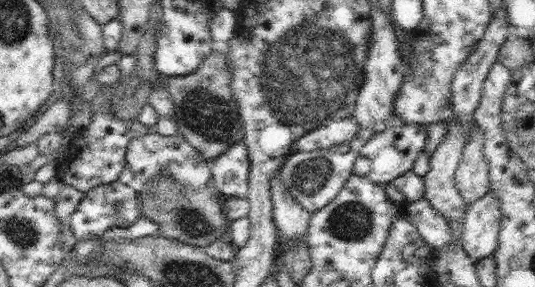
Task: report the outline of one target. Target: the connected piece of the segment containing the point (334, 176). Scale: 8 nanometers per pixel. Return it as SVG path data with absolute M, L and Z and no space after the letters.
M359 125L358 137L351 142L338 144L331 148L301 152L294 149L284 160L280 175L289 194L310 213L327 206L343 188L347 179L353 173L353 167L359 154L359 149L375 134Z

